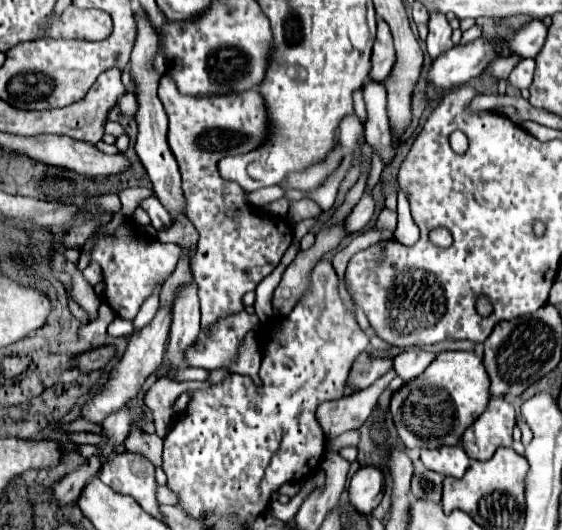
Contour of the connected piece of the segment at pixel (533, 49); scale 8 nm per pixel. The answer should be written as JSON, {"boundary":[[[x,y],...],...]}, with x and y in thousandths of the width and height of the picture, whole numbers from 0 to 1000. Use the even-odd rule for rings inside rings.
{"boundary":[[[947,38],[922,53],[907,72],[907,98],[918,98],[929,109],[950,109],[972,75],[972,49],[961,38]]]}

